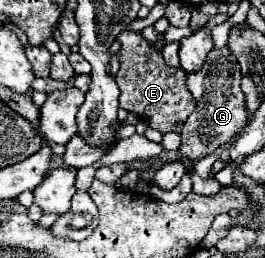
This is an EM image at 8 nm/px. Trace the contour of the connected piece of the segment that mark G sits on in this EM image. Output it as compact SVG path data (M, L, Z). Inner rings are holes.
M228 47L212 49L202 69L198 73L188 75L186 87L196 99L196 109L186 119L186 125L182 127L182 133L180 133L182 143L178 153L184 159L196 161L206 155L212 155L220 145L228 143L248 123L248 111L246 111L244 93L240 89L240 79L242 75L238 69L238 61Z

